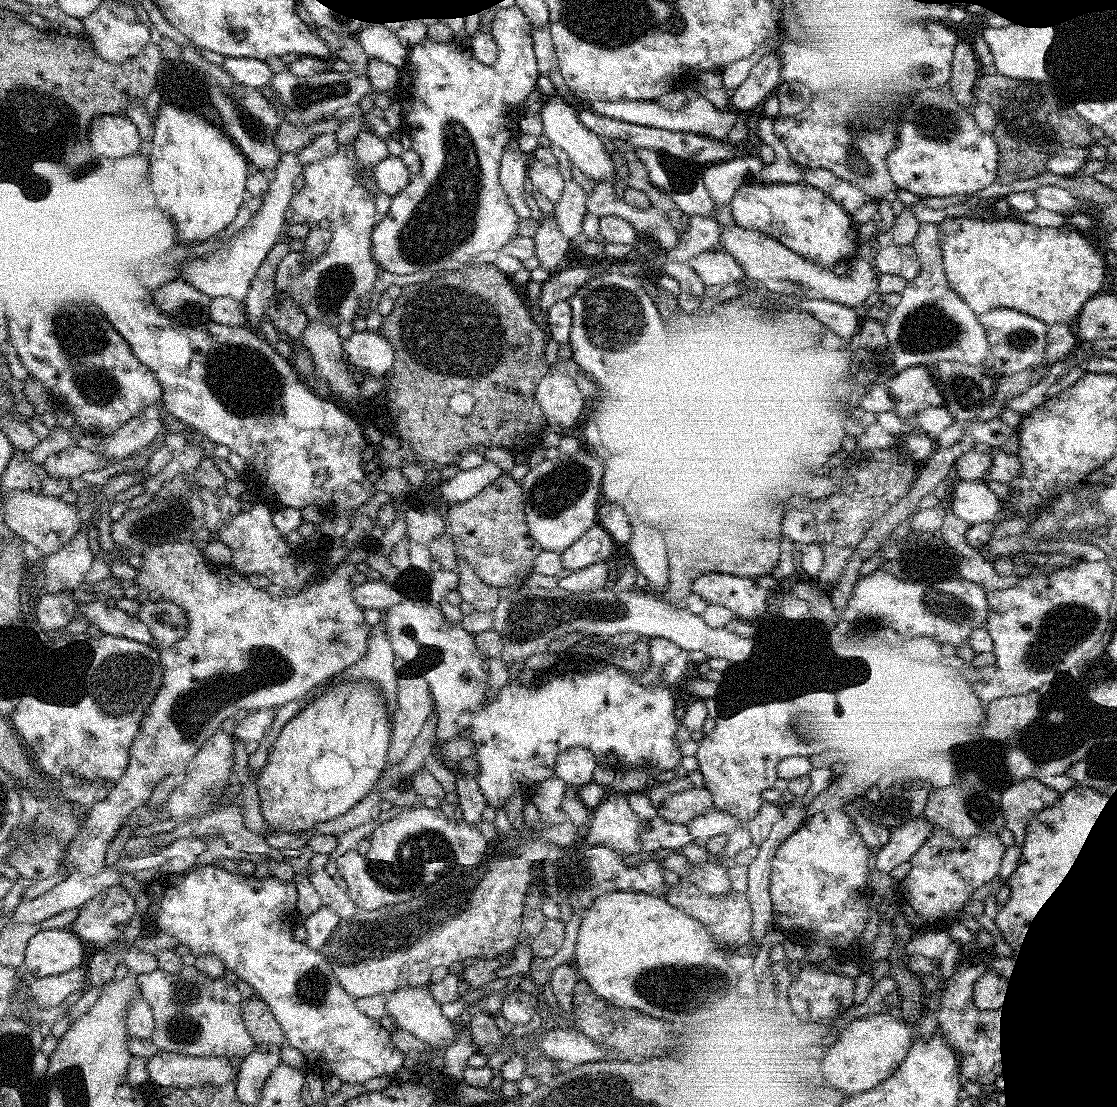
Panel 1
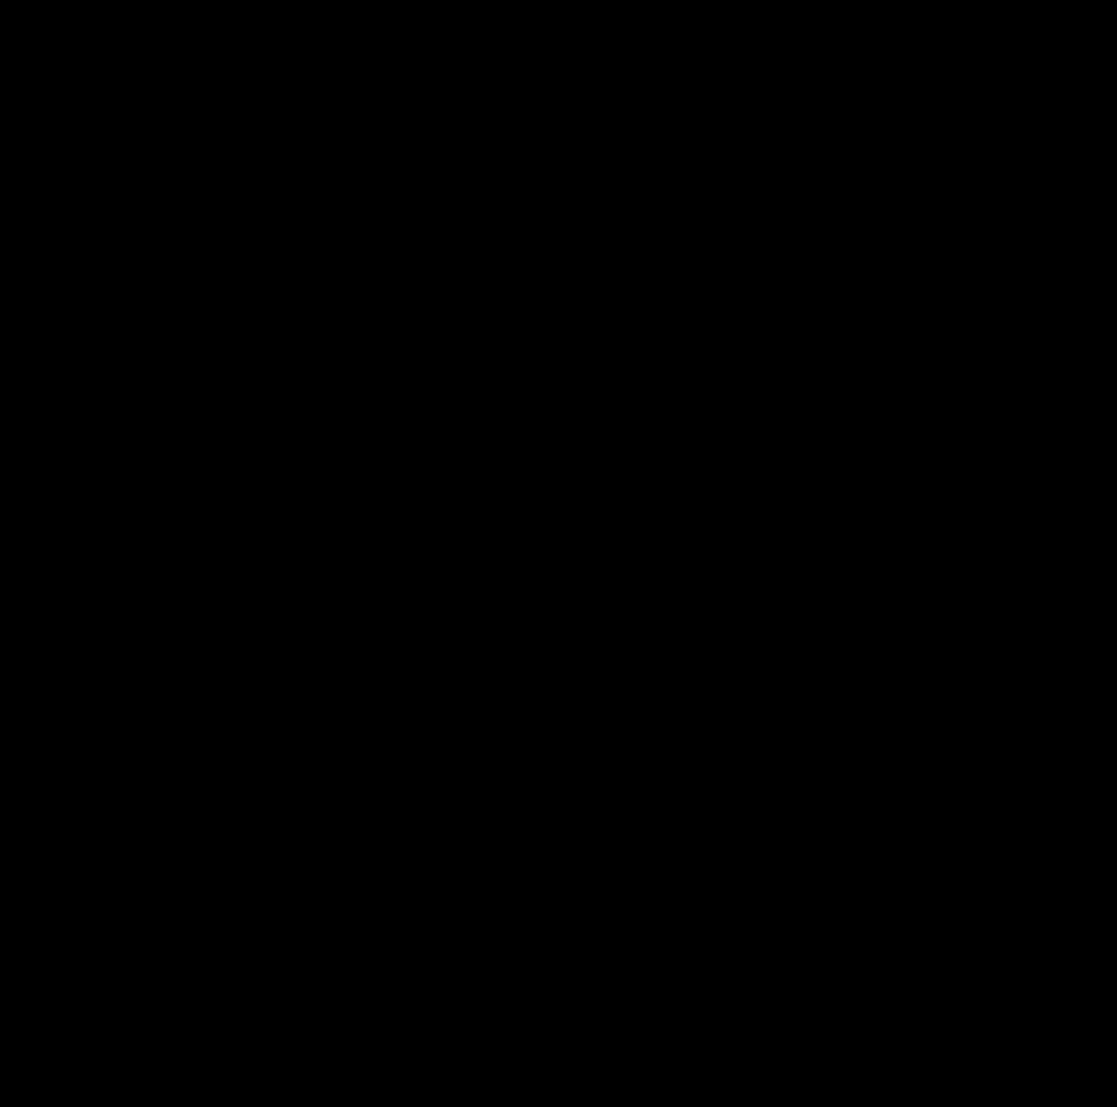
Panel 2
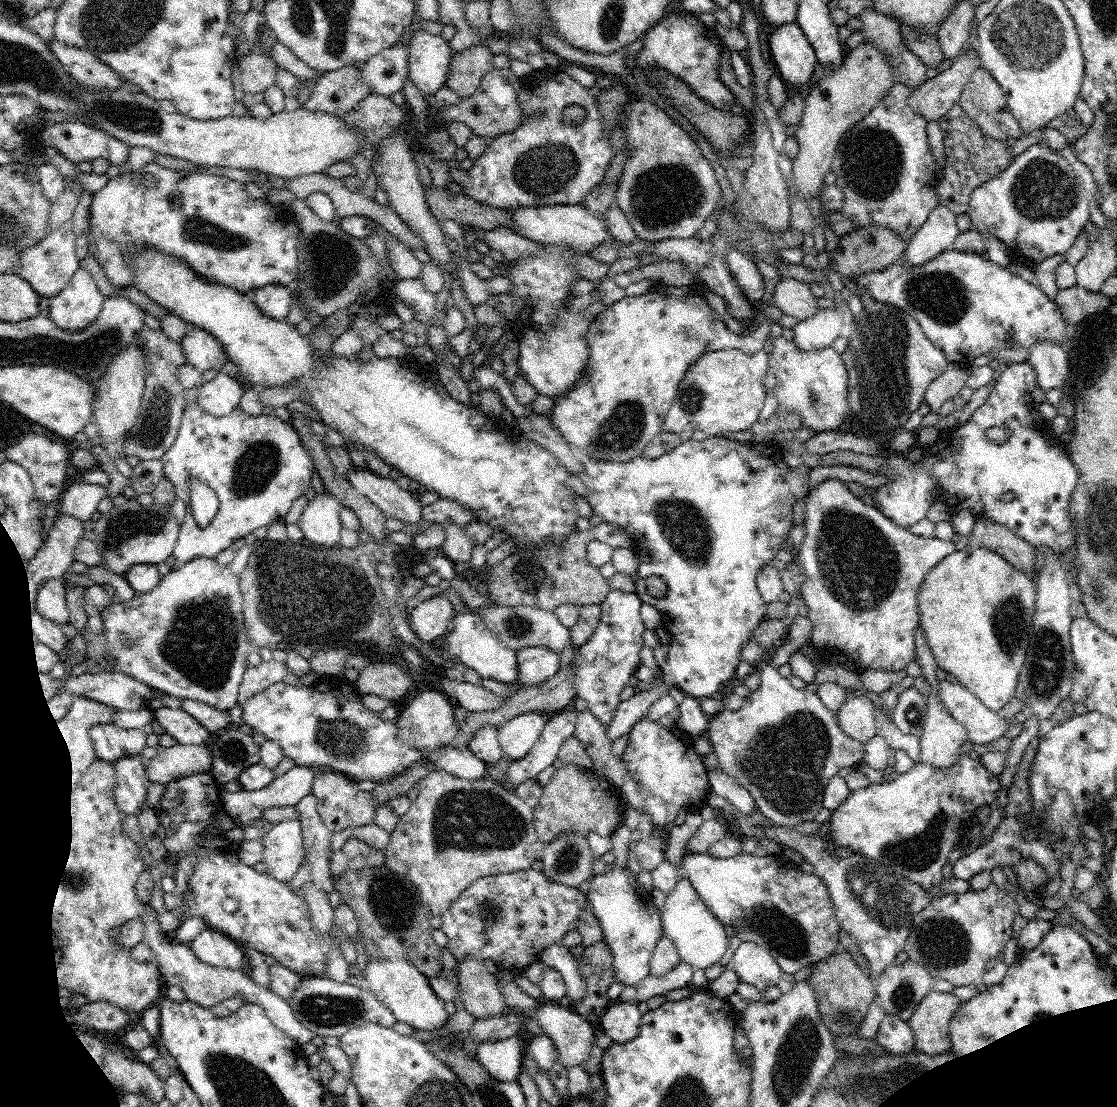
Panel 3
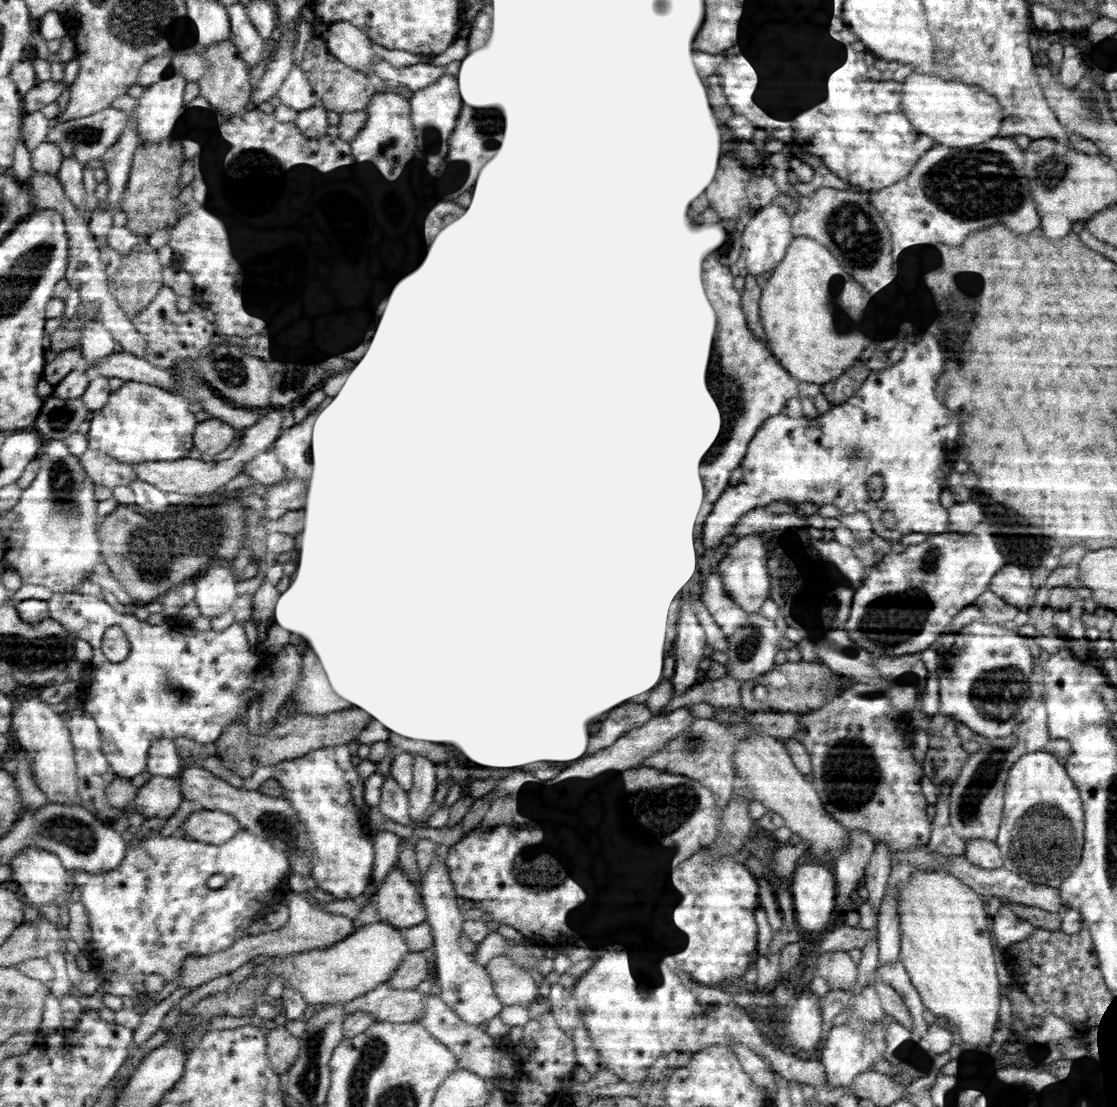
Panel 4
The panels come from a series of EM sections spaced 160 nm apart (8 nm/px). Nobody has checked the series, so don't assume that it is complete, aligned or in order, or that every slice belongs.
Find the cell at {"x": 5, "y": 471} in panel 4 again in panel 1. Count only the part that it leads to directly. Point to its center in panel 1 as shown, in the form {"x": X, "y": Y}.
{"x": 547, "y": 180}

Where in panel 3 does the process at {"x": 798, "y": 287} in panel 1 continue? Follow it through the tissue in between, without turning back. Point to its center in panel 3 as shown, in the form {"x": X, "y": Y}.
{"x": 394, "y": 981}

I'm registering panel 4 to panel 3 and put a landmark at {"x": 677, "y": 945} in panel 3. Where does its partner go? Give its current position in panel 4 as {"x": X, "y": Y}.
{"x": 423, "y": 93}

